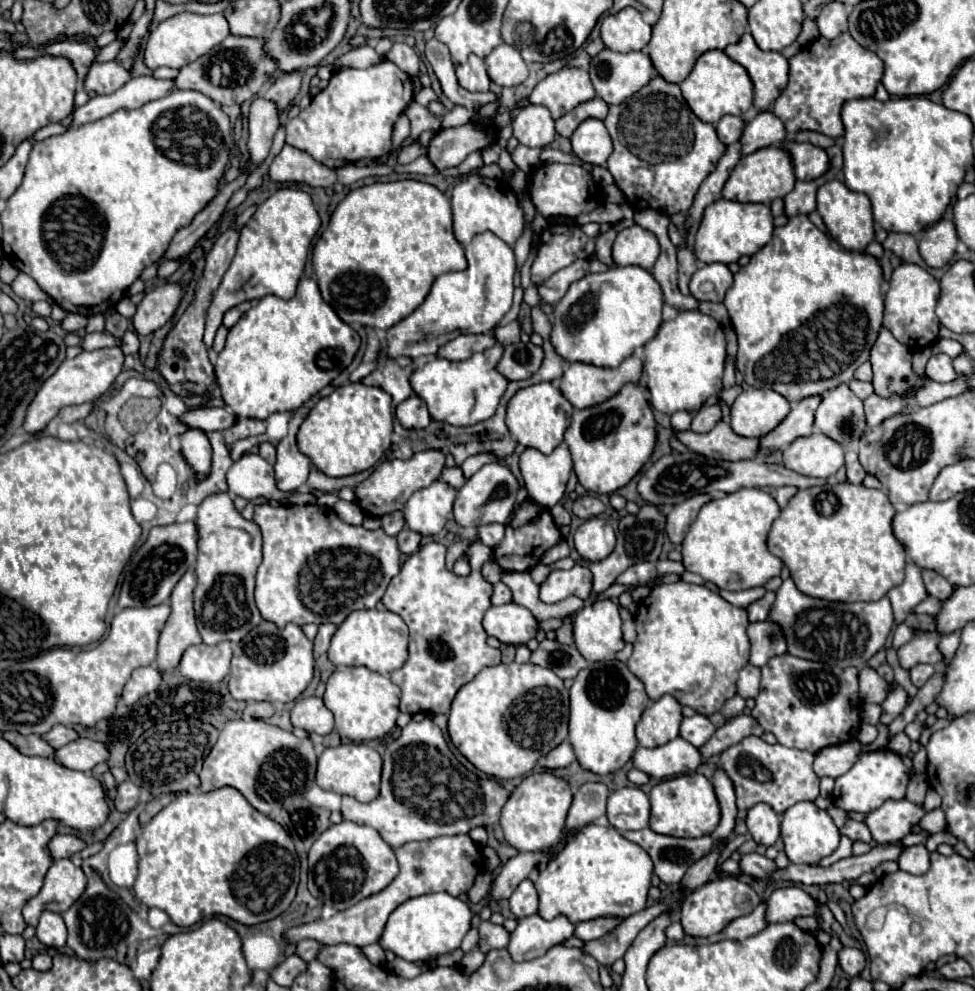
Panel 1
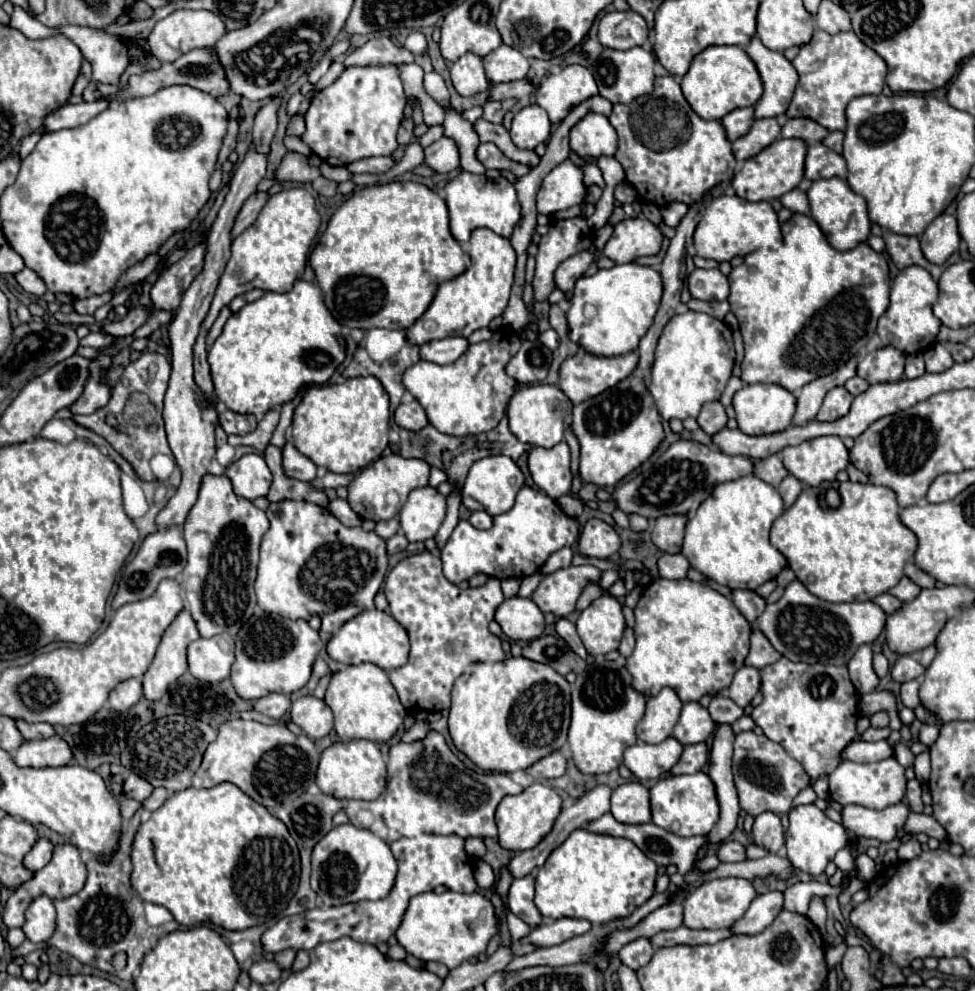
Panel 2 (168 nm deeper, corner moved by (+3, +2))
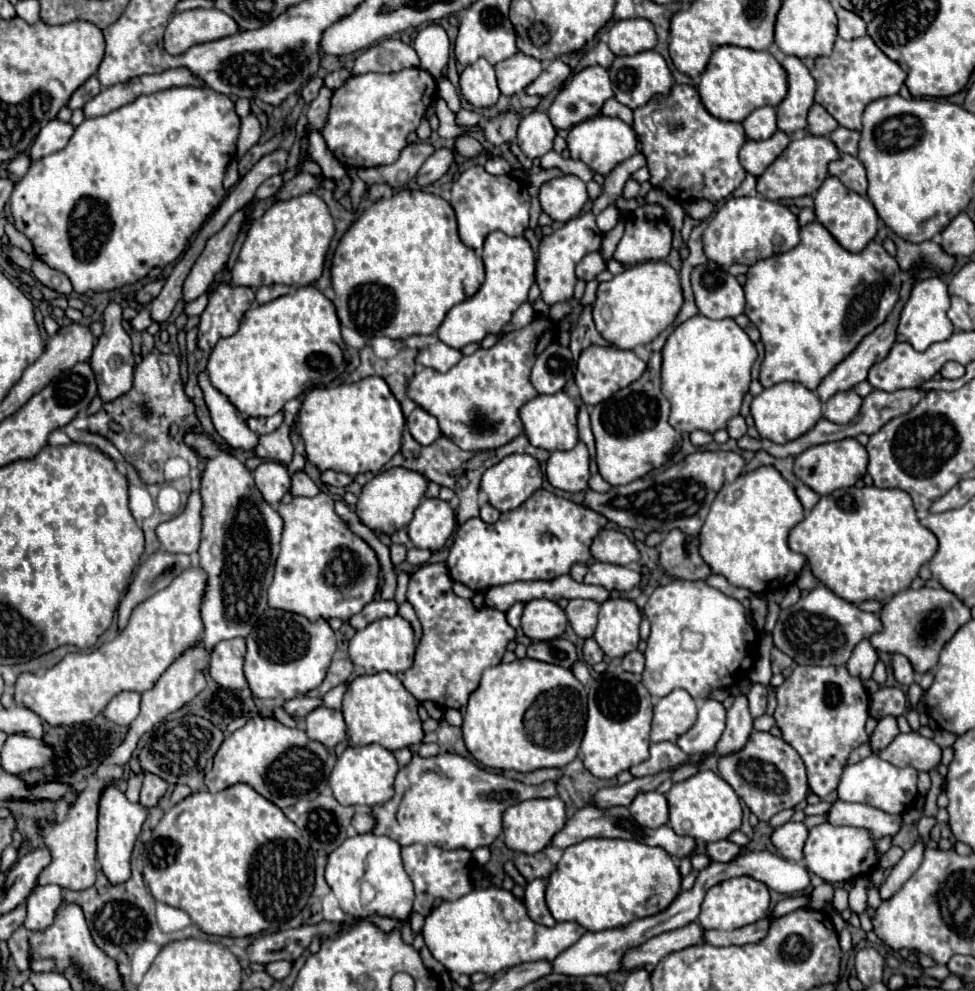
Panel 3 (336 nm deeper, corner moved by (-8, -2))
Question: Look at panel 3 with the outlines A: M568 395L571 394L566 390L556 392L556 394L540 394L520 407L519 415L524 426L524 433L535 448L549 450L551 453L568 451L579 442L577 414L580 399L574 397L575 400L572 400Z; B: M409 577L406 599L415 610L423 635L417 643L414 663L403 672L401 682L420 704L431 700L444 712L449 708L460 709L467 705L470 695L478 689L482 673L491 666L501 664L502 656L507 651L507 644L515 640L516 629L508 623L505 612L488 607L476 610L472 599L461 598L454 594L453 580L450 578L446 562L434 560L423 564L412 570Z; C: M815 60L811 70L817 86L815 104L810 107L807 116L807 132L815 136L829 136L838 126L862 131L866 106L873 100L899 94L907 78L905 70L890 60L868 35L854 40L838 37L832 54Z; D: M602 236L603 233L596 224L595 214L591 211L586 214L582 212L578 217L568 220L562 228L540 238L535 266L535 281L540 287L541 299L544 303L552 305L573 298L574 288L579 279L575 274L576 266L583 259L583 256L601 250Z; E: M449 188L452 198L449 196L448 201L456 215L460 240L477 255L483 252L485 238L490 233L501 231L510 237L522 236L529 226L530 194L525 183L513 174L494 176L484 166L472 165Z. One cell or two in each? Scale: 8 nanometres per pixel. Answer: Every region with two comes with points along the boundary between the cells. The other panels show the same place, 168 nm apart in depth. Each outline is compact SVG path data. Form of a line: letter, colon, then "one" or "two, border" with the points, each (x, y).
A: one
B: one
C: two, border (815, 103), (819, 103), (839, 125)
D: one
E: one

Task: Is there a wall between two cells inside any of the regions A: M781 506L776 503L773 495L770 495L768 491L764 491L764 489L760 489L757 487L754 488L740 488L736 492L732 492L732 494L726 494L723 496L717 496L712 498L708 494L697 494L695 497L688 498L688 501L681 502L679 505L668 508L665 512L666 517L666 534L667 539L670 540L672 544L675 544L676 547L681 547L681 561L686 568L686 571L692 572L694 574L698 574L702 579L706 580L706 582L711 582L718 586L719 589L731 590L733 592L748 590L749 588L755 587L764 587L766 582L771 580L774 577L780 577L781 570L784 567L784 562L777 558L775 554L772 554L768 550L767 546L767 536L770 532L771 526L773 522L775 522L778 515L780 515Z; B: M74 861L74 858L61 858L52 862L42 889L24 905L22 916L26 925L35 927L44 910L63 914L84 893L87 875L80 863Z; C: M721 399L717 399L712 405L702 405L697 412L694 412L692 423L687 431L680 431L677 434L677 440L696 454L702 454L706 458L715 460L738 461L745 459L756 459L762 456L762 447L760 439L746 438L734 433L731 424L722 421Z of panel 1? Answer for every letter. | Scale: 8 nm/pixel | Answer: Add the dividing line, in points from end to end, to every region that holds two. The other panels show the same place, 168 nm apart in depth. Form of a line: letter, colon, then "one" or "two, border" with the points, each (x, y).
A: two, border (711, 497), (698, 511), (680, 545)
B: one
C: two, border (721, 421), (718, 421), (707, 432), (689, 430)

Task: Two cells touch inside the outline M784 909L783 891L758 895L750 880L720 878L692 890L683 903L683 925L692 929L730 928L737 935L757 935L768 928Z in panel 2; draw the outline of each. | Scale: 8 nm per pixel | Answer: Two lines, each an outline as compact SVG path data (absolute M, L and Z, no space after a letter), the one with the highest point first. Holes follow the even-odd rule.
M720 878L704 882L692 890L683 903L683 925L692 929L730 928L749 909L758 893L745 878Z
M783 891L766 892L757 895L742 918L737 920L731 931L737 935L757 935L768 928L784 909Z

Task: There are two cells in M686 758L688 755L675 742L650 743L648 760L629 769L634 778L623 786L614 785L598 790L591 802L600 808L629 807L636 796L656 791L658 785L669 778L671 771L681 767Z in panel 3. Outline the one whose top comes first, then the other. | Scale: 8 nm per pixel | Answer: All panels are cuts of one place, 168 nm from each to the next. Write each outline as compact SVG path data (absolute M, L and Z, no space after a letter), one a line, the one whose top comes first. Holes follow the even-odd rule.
M675 742L650 743L648 760L630 767L629 772L635 778L671 772L681 767L686 758L688 755Z
M662 771L659 774L650 776L634 777L623 786L614 785L613 787L602 788L596 792L591 802L594 802L594 804L597 804L600 808L610 806L629 807L636 796L639 796L643 792L656 791L658 785L667 780L669 775L669 771Z

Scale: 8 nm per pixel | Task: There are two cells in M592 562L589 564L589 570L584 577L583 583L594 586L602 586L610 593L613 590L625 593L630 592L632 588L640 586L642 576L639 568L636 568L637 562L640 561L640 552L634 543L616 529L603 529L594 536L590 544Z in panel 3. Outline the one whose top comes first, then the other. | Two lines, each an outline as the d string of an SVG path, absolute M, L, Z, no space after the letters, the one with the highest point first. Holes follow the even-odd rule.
M616 529L600 530L590 544L590 552L592 560L626 567L636 567L641 557L635 544Z
M592 560L583 583L602 586L602 588L609 590L610 593L617 590L625 595L632 588L639 587L641 580L642 576L639 568Z

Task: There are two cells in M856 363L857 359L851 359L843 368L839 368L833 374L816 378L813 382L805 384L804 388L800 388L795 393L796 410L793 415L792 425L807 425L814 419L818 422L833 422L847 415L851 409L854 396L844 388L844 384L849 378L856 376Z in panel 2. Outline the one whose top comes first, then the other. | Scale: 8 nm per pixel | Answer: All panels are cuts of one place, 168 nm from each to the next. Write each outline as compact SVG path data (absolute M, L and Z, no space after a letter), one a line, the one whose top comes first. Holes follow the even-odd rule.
M851 359L843 368L839 368L833 374L816 378L813 382L805 384L804 388L800 388L795 393L796 410L792 425L807 425L810 421L816 419L827 392L839 385L844 385L845 381L856 376L856 363L857 359Z
M839 385L827 392L823 399L823 405L817 413L818 422L833 422L849 413L854 396L851 395L844 385Z

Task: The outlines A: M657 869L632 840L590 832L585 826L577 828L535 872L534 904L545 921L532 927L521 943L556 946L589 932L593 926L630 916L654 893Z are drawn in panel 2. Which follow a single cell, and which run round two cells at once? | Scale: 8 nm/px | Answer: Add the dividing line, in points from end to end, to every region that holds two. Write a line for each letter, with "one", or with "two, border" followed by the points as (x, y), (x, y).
A: two, border (545, 920), (559, 917), (577, 917), (586, 919), (593, 925)

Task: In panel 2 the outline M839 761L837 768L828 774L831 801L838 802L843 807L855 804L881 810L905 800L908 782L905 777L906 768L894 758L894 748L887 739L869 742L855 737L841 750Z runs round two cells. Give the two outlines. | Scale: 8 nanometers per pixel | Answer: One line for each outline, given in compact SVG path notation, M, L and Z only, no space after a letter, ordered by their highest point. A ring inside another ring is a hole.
M855 737L839 754L839 761L870 763L894 756L894 748L889 741L869 742Z
M894 756L870 763L840 761L837 768L828 774L829 798L841 806L855 804L864 808L881 810L904 801L906 793L906 768Z

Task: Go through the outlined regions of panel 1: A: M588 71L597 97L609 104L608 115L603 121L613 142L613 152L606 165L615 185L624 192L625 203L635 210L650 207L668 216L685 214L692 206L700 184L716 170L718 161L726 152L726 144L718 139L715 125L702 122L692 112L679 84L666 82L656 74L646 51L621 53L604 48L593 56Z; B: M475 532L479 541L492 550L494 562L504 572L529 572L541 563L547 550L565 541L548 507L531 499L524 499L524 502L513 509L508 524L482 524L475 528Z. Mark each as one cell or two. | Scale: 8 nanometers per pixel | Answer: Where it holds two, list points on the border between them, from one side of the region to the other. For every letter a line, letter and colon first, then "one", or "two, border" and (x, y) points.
A: two, border (655, 74), (645, 85), (624, 101), (609, 105)
B: two, border (505, 524), (503, 536), (491, 549)

